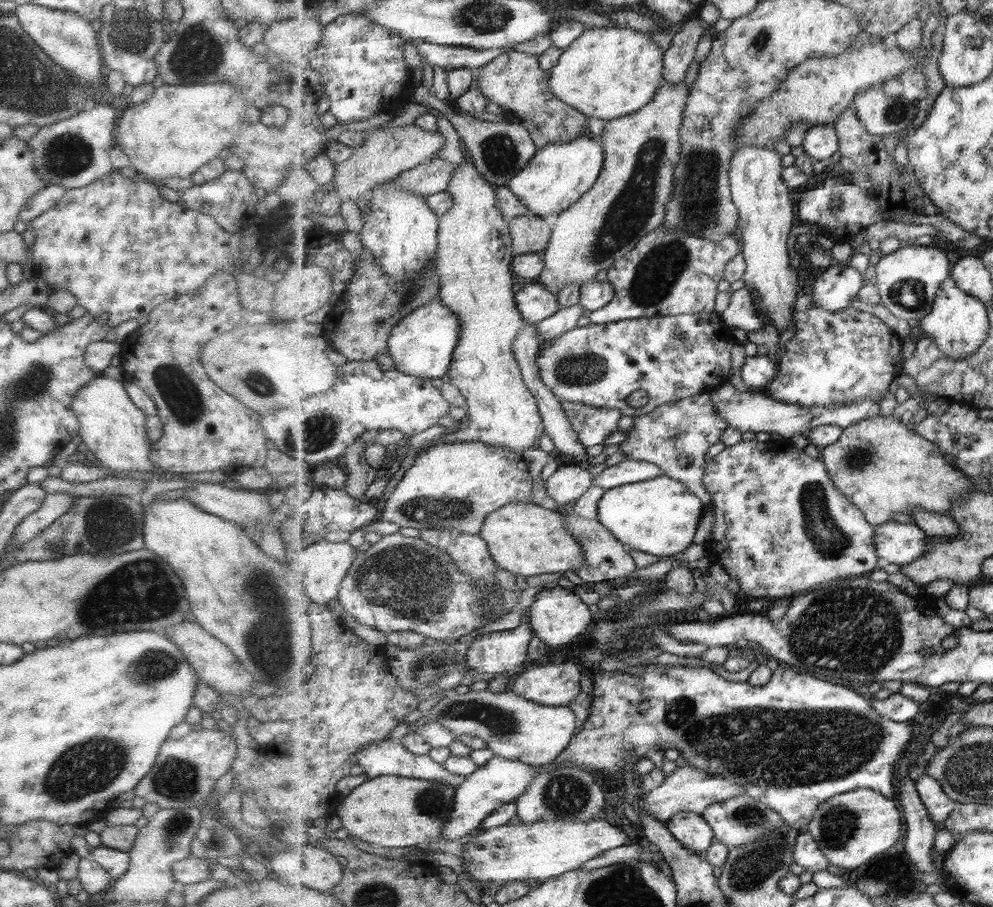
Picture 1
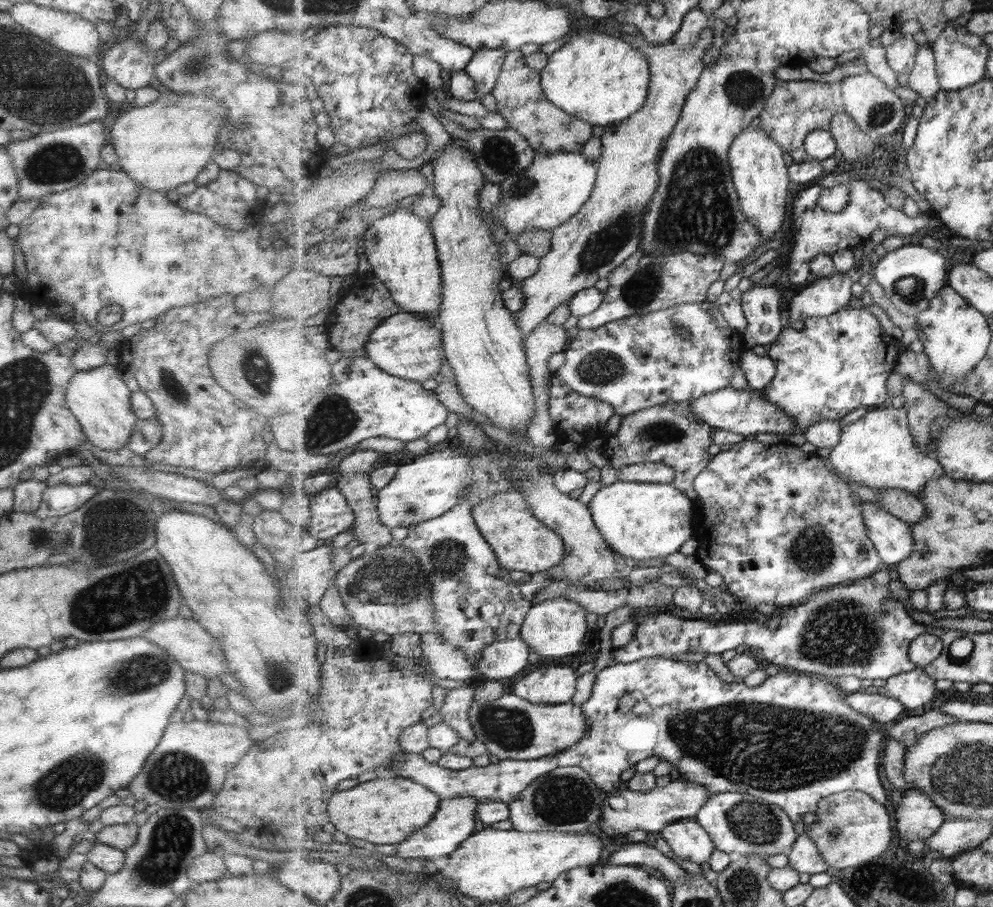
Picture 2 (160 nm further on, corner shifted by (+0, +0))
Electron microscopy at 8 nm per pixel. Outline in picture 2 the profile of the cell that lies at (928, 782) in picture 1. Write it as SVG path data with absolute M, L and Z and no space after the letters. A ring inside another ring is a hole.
M907 789L895 809L896 828L905 840L922 840L933 836L947 820L943 809L924 790Z

